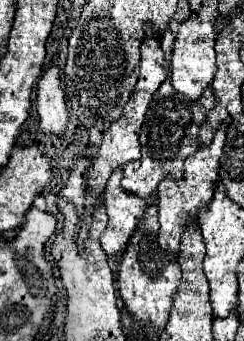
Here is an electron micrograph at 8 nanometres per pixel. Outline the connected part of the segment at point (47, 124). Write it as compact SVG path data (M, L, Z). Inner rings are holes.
M50 66L38 82L38 116L40 130L50 136L62 136L68 126L68 112L64 102L64 92L60 88L60 70L58 66Z

